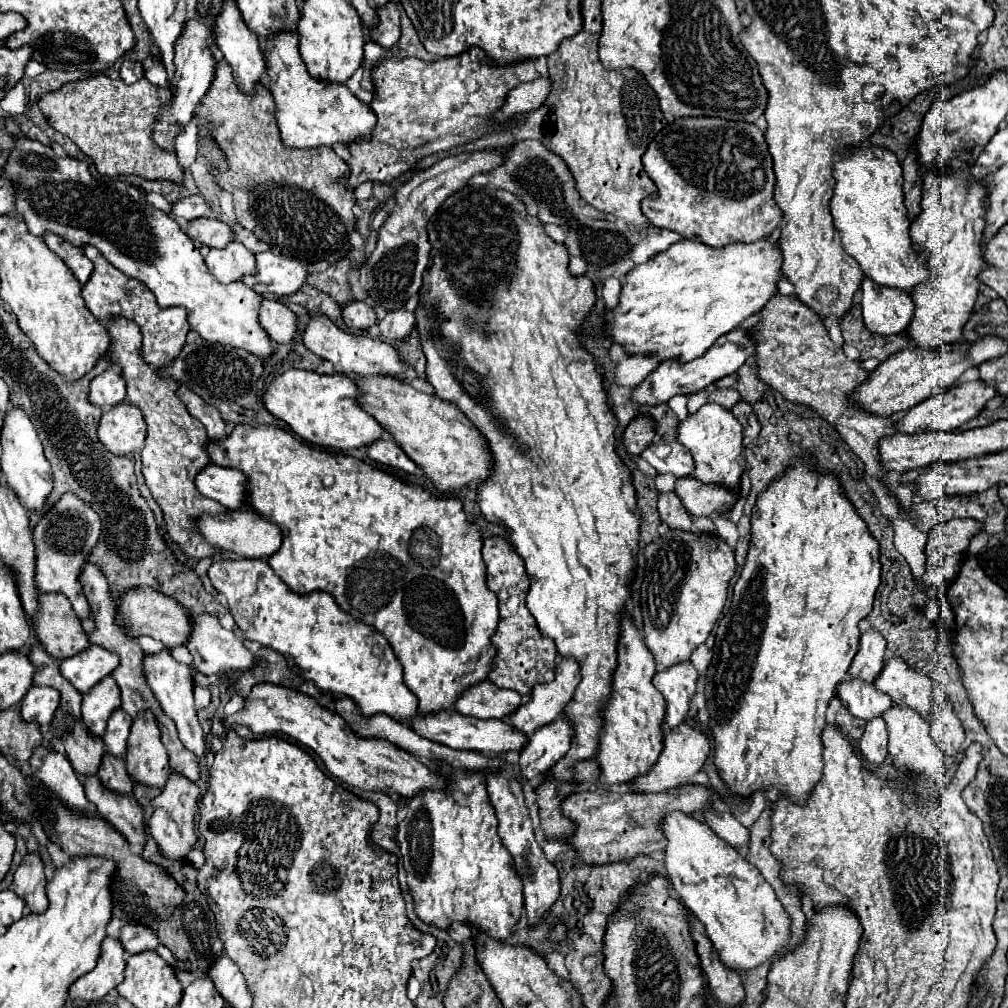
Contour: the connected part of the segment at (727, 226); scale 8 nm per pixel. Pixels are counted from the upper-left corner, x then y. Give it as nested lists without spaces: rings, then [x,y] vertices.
[[[678,118],[656,134],[642,162],[658,188],[656,198],[642,202],[642,212],[652,226],[720,248],[732,242],[762,240],[782,220],[782,210],[772,198],[772,186],[776,184],[772,156],[764,132],[754,124],[720,118]]]

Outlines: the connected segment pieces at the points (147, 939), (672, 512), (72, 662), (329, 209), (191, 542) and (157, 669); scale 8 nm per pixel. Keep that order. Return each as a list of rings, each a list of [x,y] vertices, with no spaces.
[[[126,924],[122,928],[120,942],[124,944],[124,950],[128,954],[138,954],[144,950],[156,950],[156,946],[160,944],[158,936],[142,924]]]
[[[660,492],[658,494],[658,514],[662,522],[666,522],[670,528],[680,530],[692,530],[690,514],[682,506],[680,498],[674,492]]]
[[[90,644],[84,652],[60,660],[60,674],[78,690],[88,692],[96,682],[108,676],[118,666],[118,656],[102,646]]]
[[[224,60],[216,64],[216,76],[210,90],[200,100],[200,106],[194,114],[198,120],[198,138],[210,136],[226,158],[226,170],[212,168],[212,176],[218,186],[232,194],[234,214],[242,228],[250,230],[258,240],[266,242],[274,254],[292,256],[308,262],[338,262],[352,248],[348,242],[348,232],[354,230],[354,190],[348,190],[346,178],[350,168],[340,160],[332,148],[318,148],[318,152],[306,152],[300,148],[286,148],[282,144],[276,118],[274,118],[274,100],[264,84],[258,84],[254,96],[246,96],[234,84],[230,66]]]
[[[114,318],[106,326],[112,336],[112,362],[122,366],[122,376],[128,384],[128,400],[142,410],[148,426],[146,444],[142,450],[142,474],[154,500],[164,512],[168,534],[188,558],[214,558],[224,550],[208,544],[196,528],[196,518],[200,518],[202,514],[220,514],[226,510],[222,504],[202,496],[194,486],[196,474],[210,464],[210,456],[204,450],[204,446],[208,444],[206,428],[202,428],[202,422],[192,418],[186,412],[186,406],[180,404],[176,396],[178,384],[174,380],[164,380],[156,376],[156,372],[142,360],[140,328],[126,318]]]
[[[164,648],[158,654],[146,654],[142,668],[144,668],[142,672],[146,676],[146,684],[150,684],[150,690],[154,692],[154,696],[160,702],[166,716],[170,716],[174,720],[182,744],[200,758],[204,754],[204,740],[202,740],[202,728],[200,728],[200,722],[198,722],[198,716],[196,716],[196,710],[194,710],[192,670],[186,664],[176,662],[168,648]]]

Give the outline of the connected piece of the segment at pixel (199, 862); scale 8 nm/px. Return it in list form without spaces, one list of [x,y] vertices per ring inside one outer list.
[[[198,840],[198,844],[190,850],[188,858],[186,858],[196,870],[200,870],[204,866],[204,854],[202,854],[202,840]]]

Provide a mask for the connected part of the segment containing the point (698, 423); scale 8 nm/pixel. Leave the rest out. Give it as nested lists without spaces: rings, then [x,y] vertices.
[[[706,404],[696,414],[688,414],[686,420],[678,422],[678,434],[676,440],[686,446],[696,462],[694,478],[698,478],[704,484],[722,484],[726,488],[736,488],[740,482],[742,468],[736,462],[736,458],[742,454],[742,426],[734,418],[734,414],[728,408],[722,408],[718,404]]]

